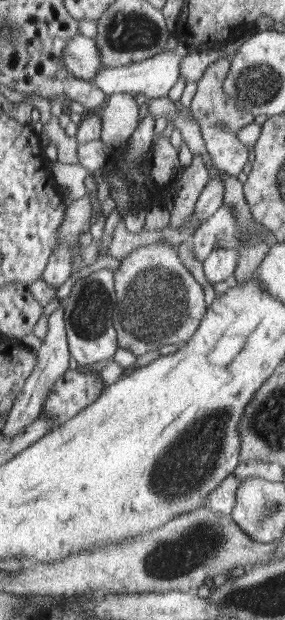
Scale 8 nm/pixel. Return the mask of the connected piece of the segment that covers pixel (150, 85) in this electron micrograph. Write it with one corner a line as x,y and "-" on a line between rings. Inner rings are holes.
179,39
176,48
172,51
162,52
139,62
130,61
130,64
113,68
100,67
90,82
108,96
116,93
132,93
132,95
144,93
148,99
161,98
168,95
174,84
178,83
180,60
192,51
195,51
194,47
186,45
182,39

